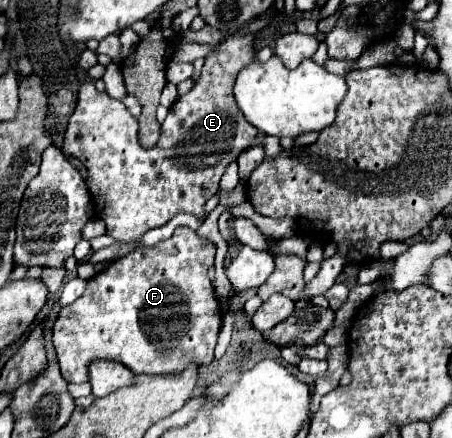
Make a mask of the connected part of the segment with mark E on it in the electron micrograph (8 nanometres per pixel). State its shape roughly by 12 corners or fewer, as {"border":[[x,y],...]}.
{"border":[[252,36],[210,52],[158,146],[80,86],[62,152],[94,216],[134,240],[202,214],[258,138],[232,96]]}

